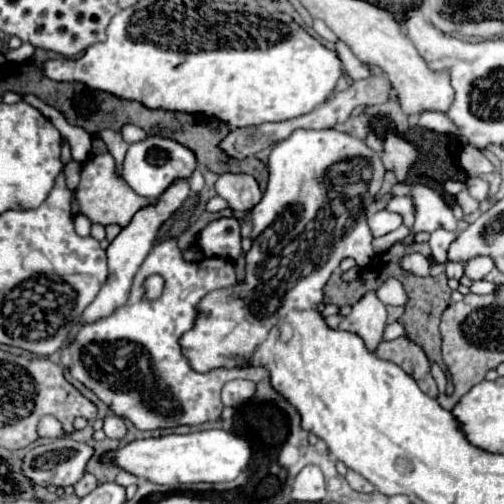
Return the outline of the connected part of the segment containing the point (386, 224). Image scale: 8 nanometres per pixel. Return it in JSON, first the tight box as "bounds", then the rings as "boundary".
{"bounds":[367,210,401,238],"boundary":[[[381,210],[381,212],[371,214],[367,218],[367,224],[371,228],[371,234],[375,238],[379,238],[379,236],[385,236],[385,234],[397,230],[401,226],[401,216],[393,214],[393,212],[387,212],[387,210]]]}

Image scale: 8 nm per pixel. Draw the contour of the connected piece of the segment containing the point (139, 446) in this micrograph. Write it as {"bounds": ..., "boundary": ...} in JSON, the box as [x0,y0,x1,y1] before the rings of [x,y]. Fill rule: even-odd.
{"bounds":[103,428,251,486],"boundary":[[[215,428],[191,434],[169,434],[161,438],[135,440],[125,448],[107,454],[103,460],[113,460],[123,470],[155,484],[175,486],[189,482],[231,482],[249,466],[251,444],[241,434]]]}

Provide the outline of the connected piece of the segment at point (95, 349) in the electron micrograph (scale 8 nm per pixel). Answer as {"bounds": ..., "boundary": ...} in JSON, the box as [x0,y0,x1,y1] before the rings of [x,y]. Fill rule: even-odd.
{"bounds":[61,240,267,430],"boundary":[[[175,240],[153,246],[133,280],[127,304],[109,318],[93,326],[83,326],[75,340],[61,350],[61,366],[109,404],[117,416],[131,420],[139,430],[215,422],[221,418],[223,404],[219,394],[225,382],[233,378],[259,382],[267,374],[263,366],[215,368],[201,374],[191,368],[181,352],[179,338],[193,328],[201,298],[211,290],[229,286],[237,286],[233,260],[203,258],[199,262],[187,262]],[[151,274],[161,274],[165,280],[163,294],[157,300],[145,298],[143,282]]]}

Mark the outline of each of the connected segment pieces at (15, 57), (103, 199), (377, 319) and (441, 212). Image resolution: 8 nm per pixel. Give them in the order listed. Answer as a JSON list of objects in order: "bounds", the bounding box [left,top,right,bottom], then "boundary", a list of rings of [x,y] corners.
[{"bounds":[4,43,35,62],"boundary":[[[23,43],[18,49],[8,49],[4,54],[8,61],[24,62],[30,59],[35,48],[29,43]]]},{"bounds":[73,152,155,228],"boundary":[[[109,152],[97,154],[97,156],[91,154],[81,164],[81,180],[77,190],[73,192],[73,200],[79,204],[79,214],[87,216],[91,224],[101,224],[101,226],[119,224],[121,228],[125,228],[131,222],[135,212],[139,212],[149,204],[155,204],[153,198],[143,198],[129,188],[129,184],[117,174],[115,158]]]},{"bounds":[339,292,387,352],"boundary":[[[367,292],[361,300],[353,304],[351,314],[341,320],[339,330],[349,330],[361,336],[365,342],[365,348],[373,352],[381,342],[385,322],[387,322],[385,304],[377,298],[375,292]]]},{"bounds":[393,184,457,234],"boundary":[[[399,184],[399,186],[393,188],[393,194],[411,198],[411,202],[415,206],[413,234],[433,232],[437,228],[445,228],[445,230],[457,228],[457,220],[451,212],[451,206],[433,188],[429,188],[425,184],[411,184],[411,186]]]}]

